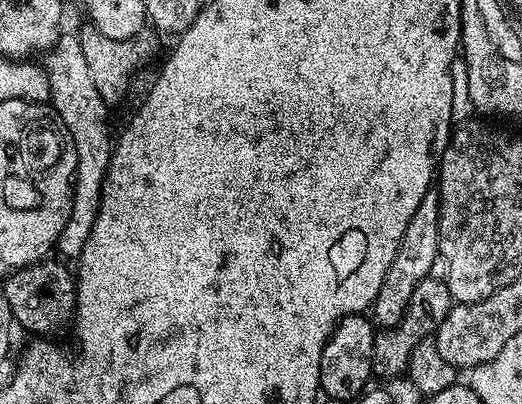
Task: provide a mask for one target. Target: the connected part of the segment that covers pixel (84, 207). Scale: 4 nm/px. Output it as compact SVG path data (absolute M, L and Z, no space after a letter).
M63 32L57 38L52 51L44 57L43 68L49 80L50 103L63 120L76 150L77 164L73 182L72 208L68 214L67 224L63 226L56 244L58 253L61 252L64 259L76 260L81 257L98 216L102 184L105 182L106 170L109 167L109 161L105 159L105 149L113 147L113 134L112 132L110 134L107 128L108 116L111 112L95 88L76 33Z

